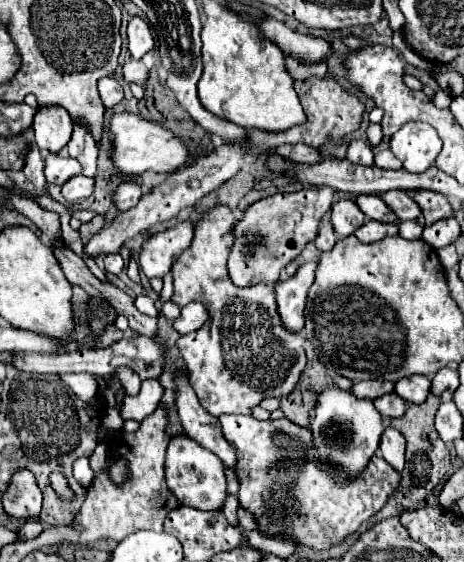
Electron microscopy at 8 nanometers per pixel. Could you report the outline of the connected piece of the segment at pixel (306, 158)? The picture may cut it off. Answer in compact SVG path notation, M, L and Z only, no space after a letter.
M298 143L298 145L282 145L282 147L278 147L276 151L278 151L278 155L280 155L282 159L288 159L288 161L292 161L292 163L314 165L314 163L320 161L318 149L308 147L308 145L302 145L302 143Z

